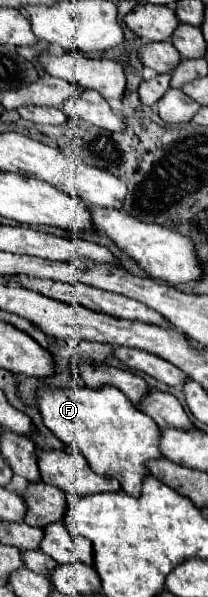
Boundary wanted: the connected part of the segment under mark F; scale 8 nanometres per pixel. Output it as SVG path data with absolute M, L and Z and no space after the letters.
M45 389L39 391L37 407L43 415L43 423L55 437L75 447L95 473L117 479L121 489L131 497L141 495L143 479L147 477L145 461L161 457L161 449L157 449L161 427L151 417L145 417L119 389Z

